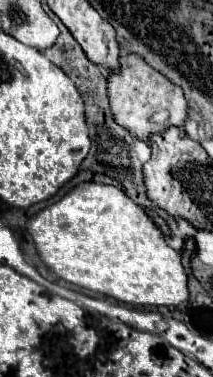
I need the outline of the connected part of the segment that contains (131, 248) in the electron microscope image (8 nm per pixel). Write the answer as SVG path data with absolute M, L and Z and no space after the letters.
M78 184L58 202L34 214L28 220L28 234L32 236L42 262L70 284L136 306L178 306L188 300L188 278L180 262L180 252L166 244L162 232L154 226L144 208L134 204L120 188L112 184Z

